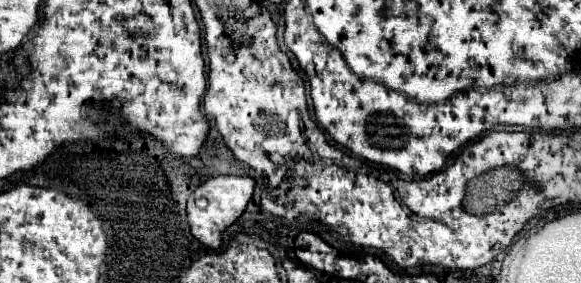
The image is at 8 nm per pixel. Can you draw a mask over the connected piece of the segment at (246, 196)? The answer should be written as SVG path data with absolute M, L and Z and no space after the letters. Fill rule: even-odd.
M225 174L225 176L215 176L209 178L207 182L203 182L187 200L187 218L189 218L189 226L191 226L191 234L205 246L209 248L219 248L221 244L221 234L227 226L231 226L247 208L247 202L253 196L253 188L255 182L253 178L247 176L233 176L233 174ZM205 196L207 198L207 206L199 208L195 206L195 198Z

